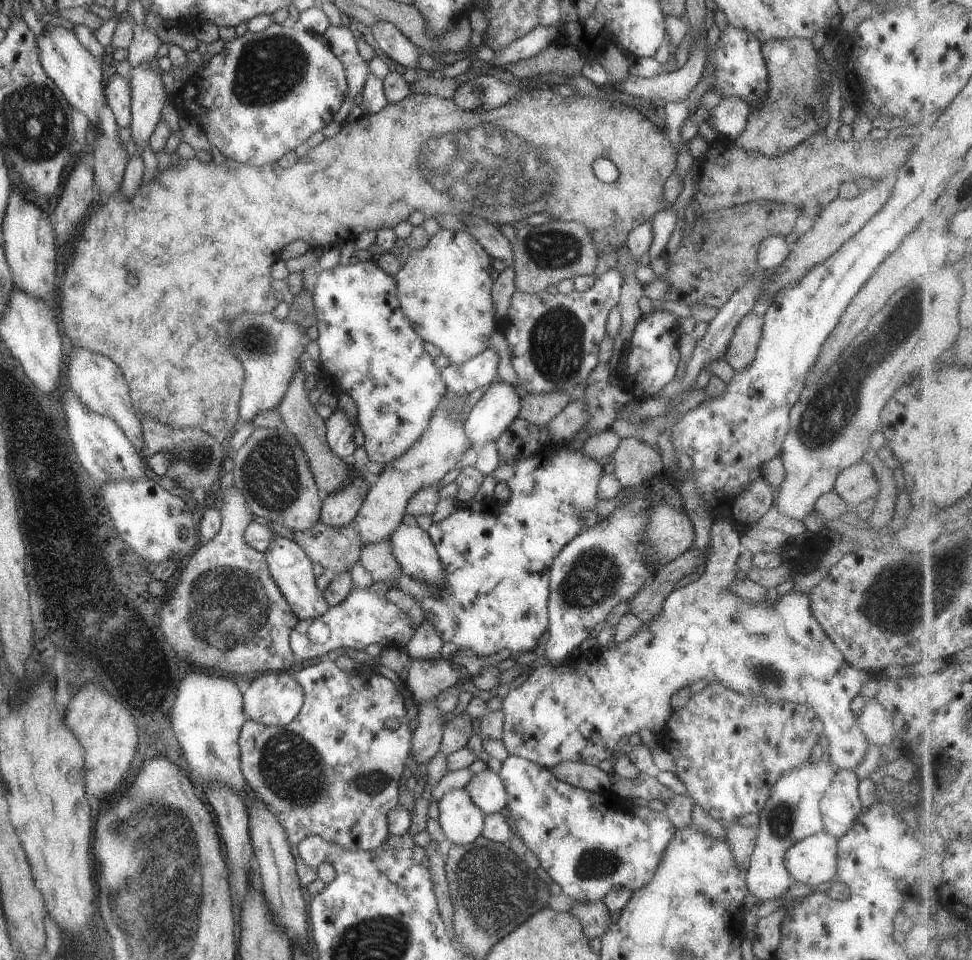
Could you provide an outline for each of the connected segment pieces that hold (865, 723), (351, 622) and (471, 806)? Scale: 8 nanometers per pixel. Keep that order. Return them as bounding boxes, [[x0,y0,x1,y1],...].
[[857,699,896,747],[289,588,417,661],[437,788,485,845]]

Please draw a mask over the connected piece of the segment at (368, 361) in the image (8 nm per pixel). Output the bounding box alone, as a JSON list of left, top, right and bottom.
[312,257,447,464]

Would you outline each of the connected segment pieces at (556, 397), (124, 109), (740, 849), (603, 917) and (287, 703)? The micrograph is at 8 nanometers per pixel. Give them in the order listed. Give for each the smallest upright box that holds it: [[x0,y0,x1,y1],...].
[[518,392,571,426],[104,73,131,128],[726,823,758,871],[571,900,613,940],[243,672,304,726]]

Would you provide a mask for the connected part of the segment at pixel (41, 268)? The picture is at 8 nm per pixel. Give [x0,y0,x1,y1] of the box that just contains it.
[2,192,56,302]

